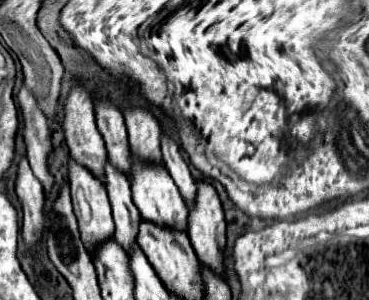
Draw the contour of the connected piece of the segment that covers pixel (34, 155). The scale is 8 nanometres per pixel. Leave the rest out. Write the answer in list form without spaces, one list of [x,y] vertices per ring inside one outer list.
[[[22,86],[18,94],[18,102],[24,116],[24,140],[28,148],[28,160],[34,176],[42,182],[44,192],[48,196],[54,186],[54,176],[48,168],[48,156],[52,152],[52,130],[48,126],[46,116],[36,108],[36,100],[32,92],[26,90],[26,86]]]

